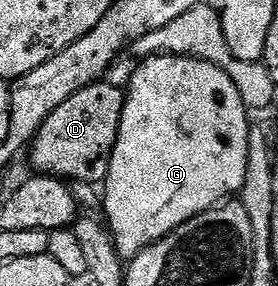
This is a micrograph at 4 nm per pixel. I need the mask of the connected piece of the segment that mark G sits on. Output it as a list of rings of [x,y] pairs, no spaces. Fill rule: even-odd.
[[[157,54],[143,62],[145,64],[132,76],[132,89],[130,87],[127,89],[120,133],[112,148],[108,178],[102,184],[106,222],[117,248],[120,249],[121,257],[124,258],[136,257],[144,248],[148,248],[164,239],[165,236],[176,232],[183,224],[189,224],[190,221],[199,218],[202,213],[209,212],[212,208],[225,203],[229,198],[235,197],[232,196],[235,192],[236,195],[243,193],[248,170],[248,138],[250,135],[248,116],[250,116],[250,109],[244,104],[243,98],[240,97],[234,82],[227,73],[217,65],[208,61],[196,60],[193,56]]]

